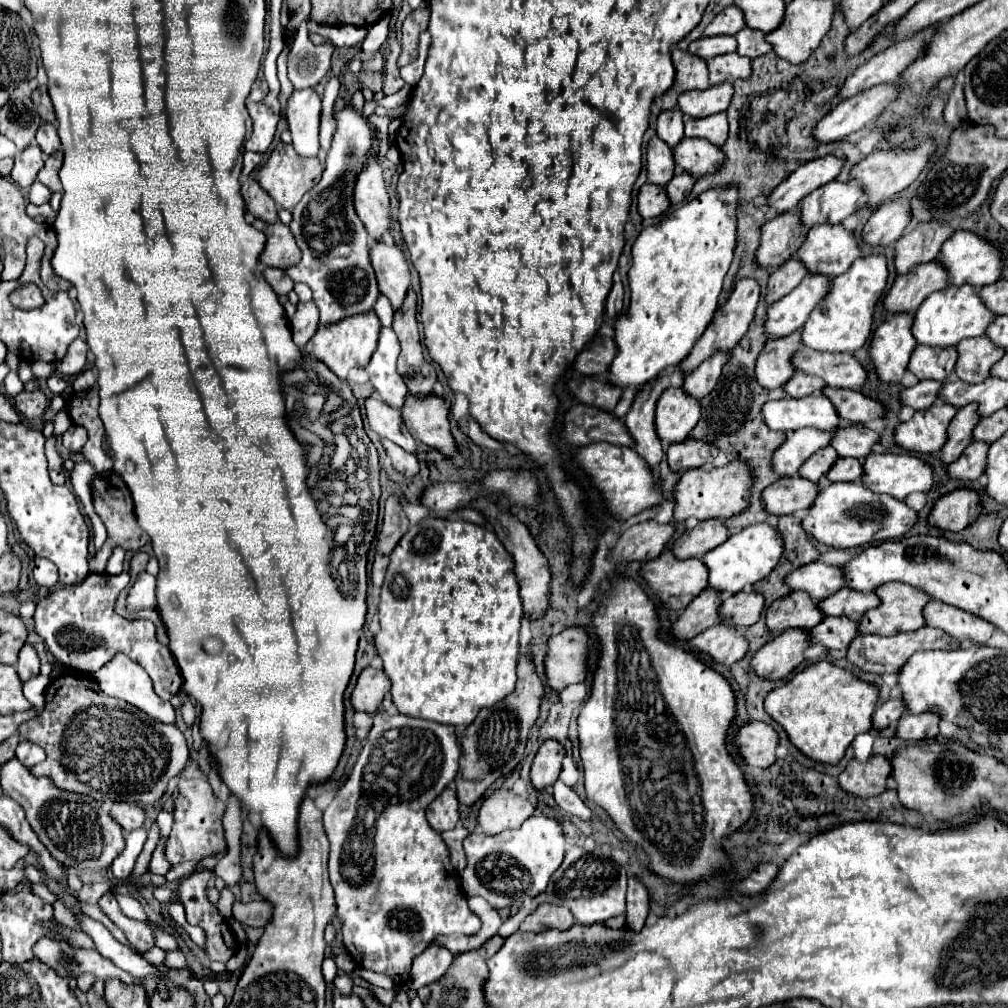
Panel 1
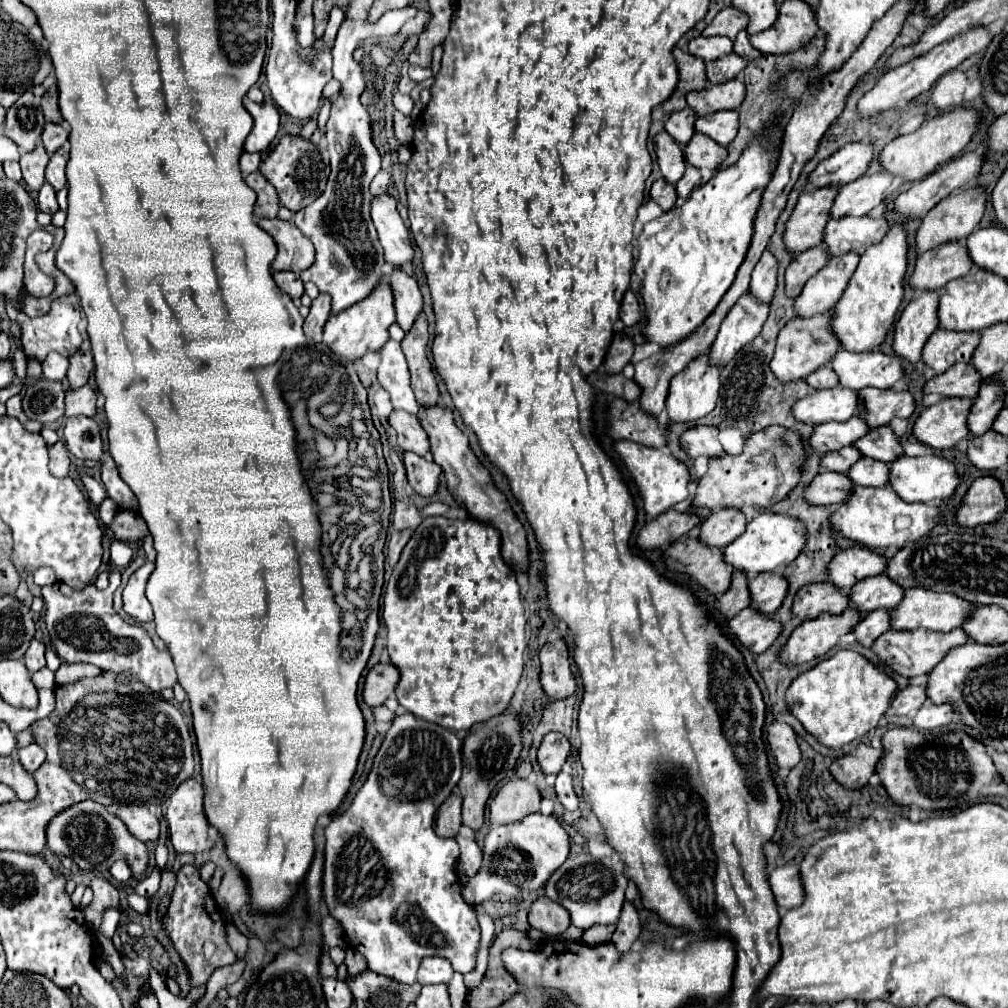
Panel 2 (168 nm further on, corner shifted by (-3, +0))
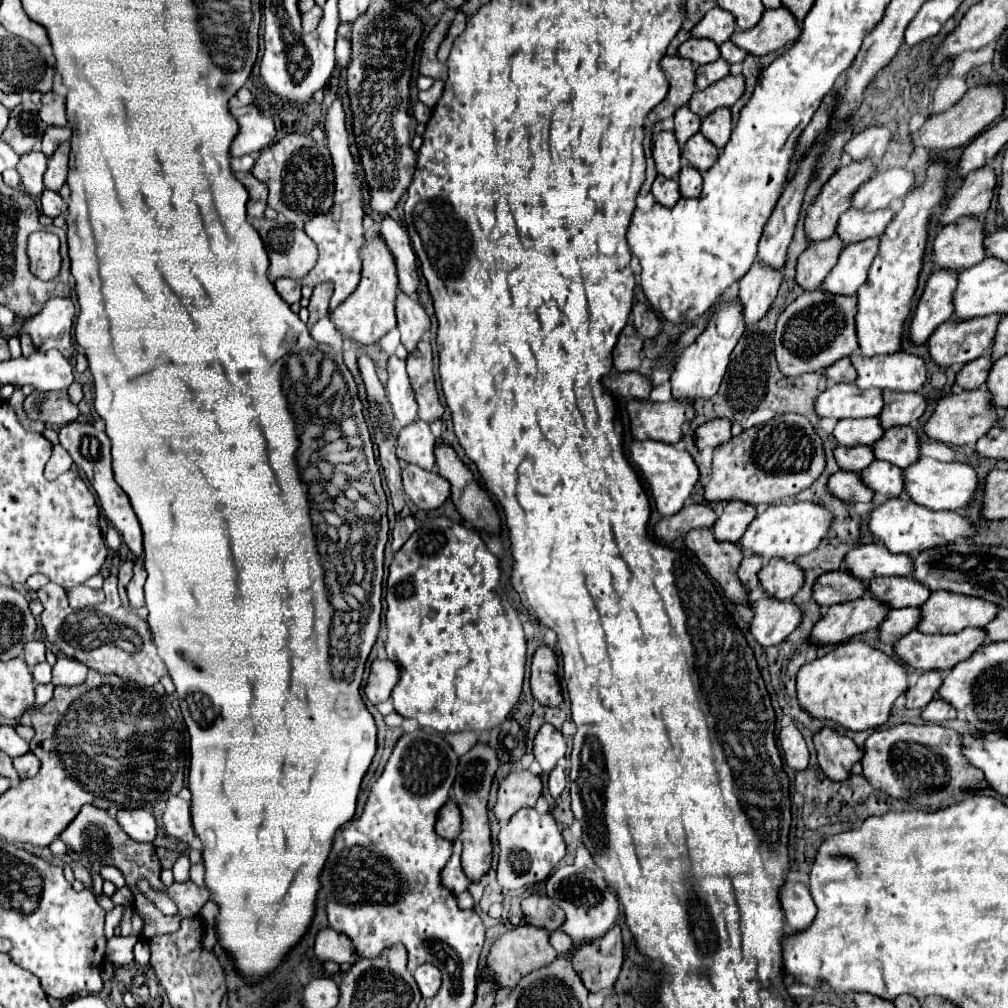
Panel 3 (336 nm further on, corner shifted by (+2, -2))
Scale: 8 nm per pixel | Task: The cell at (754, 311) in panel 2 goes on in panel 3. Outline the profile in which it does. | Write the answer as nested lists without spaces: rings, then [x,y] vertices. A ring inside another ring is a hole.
[[[753,263],[753,267],[739,279],[739,305],[743,307],[745,325],[753,325],[765,317],[769,311],[777,289],[781,285],[781,273],[765,267],[761,263]]]

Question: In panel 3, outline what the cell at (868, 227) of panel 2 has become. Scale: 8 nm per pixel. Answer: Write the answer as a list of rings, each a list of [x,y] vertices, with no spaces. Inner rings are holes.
[[[849,209],[839,219],[837,235],[847,245],[865,241],[869,237],[879,237],[885,231],[885,227],[889,225],[889,221],[893,219],[893,215],[895,213],[891,209],[877,209],[871,213]]]

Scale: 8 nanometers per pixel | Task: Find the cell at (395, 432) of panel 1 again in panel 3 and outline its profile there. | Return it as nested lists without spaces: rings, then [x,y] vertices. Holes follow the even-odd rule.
[[[413,421],[409,427],[403,427],[397,437],[397,457],[405,463],[415,463],[425,469],[433,469],[435,437],[425,421]]]

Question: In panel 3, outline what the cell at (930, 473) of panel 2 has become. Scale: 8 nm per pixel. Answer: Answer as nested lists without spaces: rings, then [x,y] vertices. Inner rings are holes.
[[[919,457],[913,465],[903,469],[903,479],[905,479],[905,491],[907,495],[933,511],[939,509],[949,509],[949,511],[961,511],[967,507],[967,503],[973,499],[973,493],[977,489],[977,475],[975,469],[963,463],[941,463],[929,457]]]

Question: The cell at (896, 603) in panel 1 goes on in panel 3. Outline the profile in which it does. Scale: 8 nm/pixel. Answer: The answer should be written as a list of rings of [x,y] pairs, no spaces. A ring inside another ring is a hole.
[[[937,591],[937,593],[931,593],[931,597],[919,607],[919,611],[921,611],[921,619],[915,627],[917,631],[921,633],[957,633],[957,631],[963,631],[965,627],[985,627],[989,621],[993,621],[999,607],[993,603],[985,603],[983,599],[977,599],[977,597]]]

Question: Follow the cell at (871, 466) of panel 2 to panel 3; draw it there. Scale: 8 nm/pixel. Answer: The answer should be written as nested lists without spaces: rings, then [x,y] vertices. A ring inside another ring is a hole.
[[[873,461],[865,471],[861,471],[861,481],[871,487],[873,493],[883,497],[899,497],[903,491],[903,471],[887,461]]]

